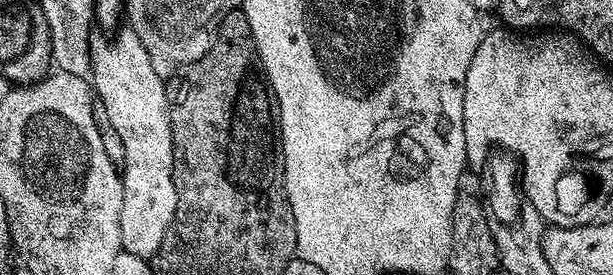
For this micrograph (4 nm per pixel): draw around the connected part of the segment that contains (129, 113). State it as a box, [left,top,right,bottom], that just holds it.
[90,27,177,259]

